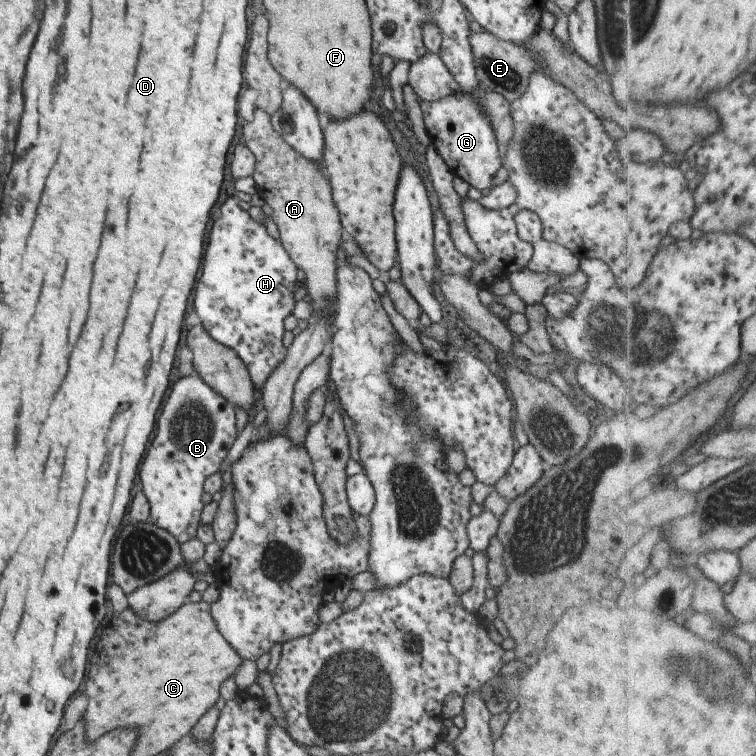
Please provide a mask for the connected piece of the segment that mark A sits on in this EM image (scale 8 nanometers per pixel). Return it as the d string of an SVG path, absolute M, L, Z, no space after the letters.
M261 108L254 111L254 118L242 126L242 136L245 145L254 153L256 162L253 178L257 184L258 193L268 203L273 212L274 224L280 232L280 241L290 258L299 269L306 273L309 295L312 298L313 315L322 316L337 296L337 253L345 235L340 222L339 210L335 205L331 184L326 175L324 164L313 163L297 153L282 137L271 123L271 116Z

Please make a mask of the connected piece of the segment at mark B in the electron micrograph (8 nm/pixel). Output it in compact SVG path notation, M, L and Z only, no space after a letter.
M197 372L174 382L166 400L138 478L150 505L150 521L184 544L197 536L205 506L202 503L204 483L210 475L219 472L238 436L236 412L234 404L214 392Z

